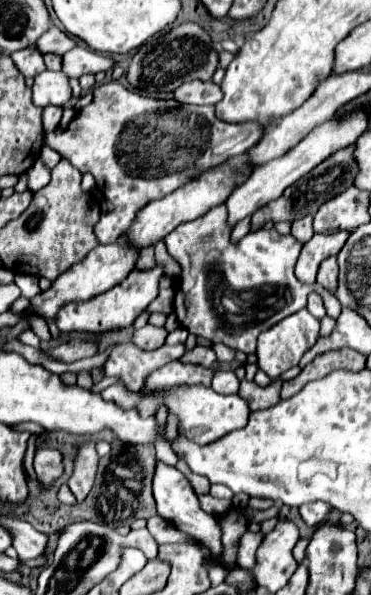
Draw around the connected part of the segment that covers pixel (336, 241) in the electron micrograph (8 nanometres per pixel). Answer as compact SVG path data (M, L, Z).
M345 231L327 233L327 235L313 235L313 239L309 239L309 243L303 245L299 261L295 265L297 279L301 283L309 283L309 285L315 283L317 269L319 269L321 261L331 255L337 255L337 251L341 251L341 247L345 245L347 237L349 237L349 233L345 233Z

